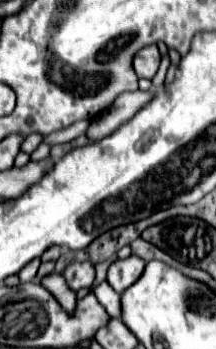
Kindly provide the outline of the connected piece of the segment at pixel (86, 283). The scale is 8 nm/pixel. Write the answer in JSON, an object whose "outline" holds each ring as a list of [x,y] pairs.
{"outline":[[[71,263],[63,271],[63,277],[67,281],[67,287],[77,293],[83,287],[91,287],[91,283],[95,279],[95,269],[91,263]]]}

